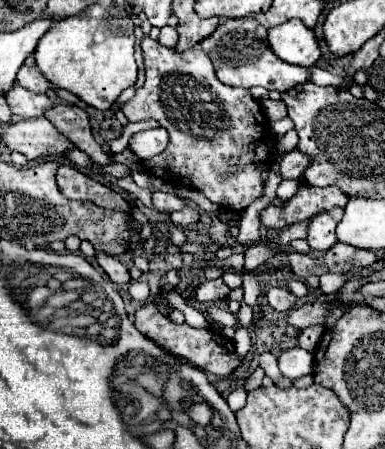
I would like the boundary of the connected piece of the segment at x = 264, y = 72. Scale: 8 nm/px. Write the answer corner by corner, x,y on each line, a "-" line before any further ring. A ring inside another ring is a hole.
252,16
224,18
220,26
206,40
200,42
200,48
210,56
218,80
228,86
242,86
242,88
262,86
266,90
286,92
292,86
304,84
308,80
306,68
292,66
276,58
276,54
268,46
268,30
262,24
258,24

